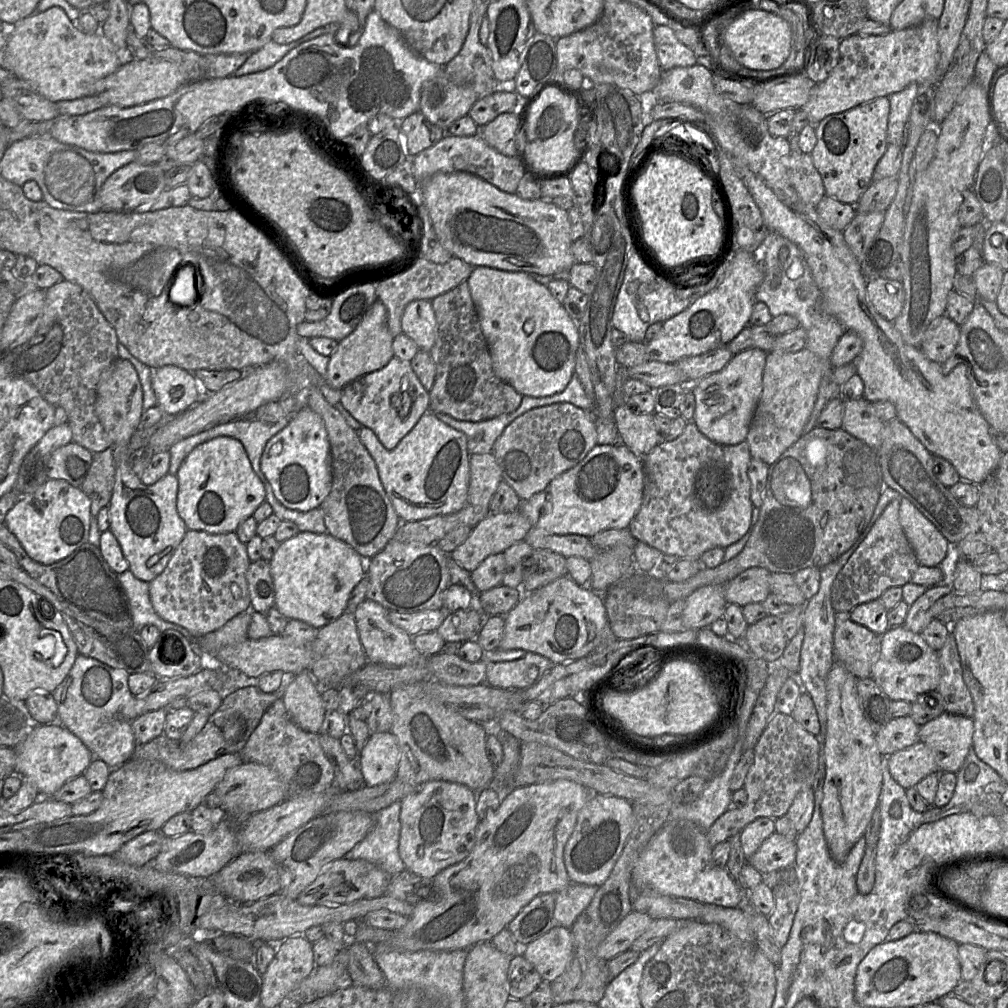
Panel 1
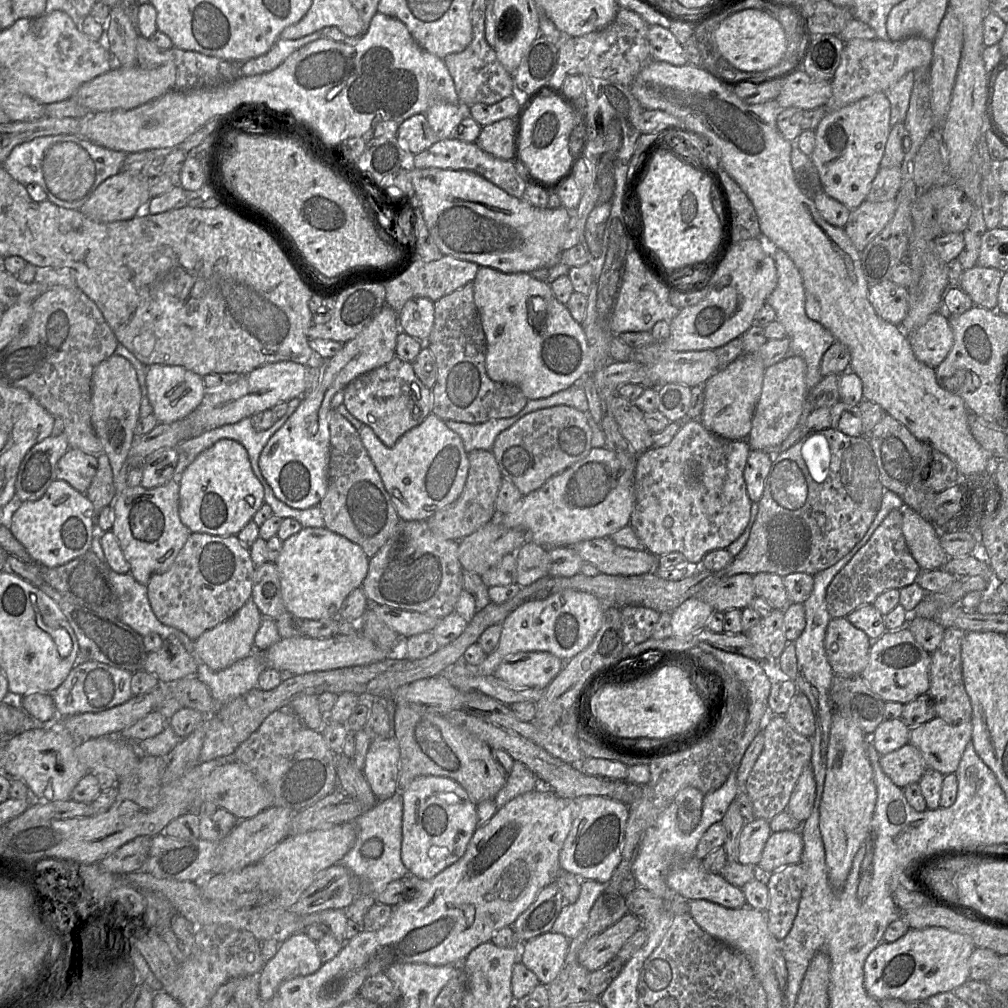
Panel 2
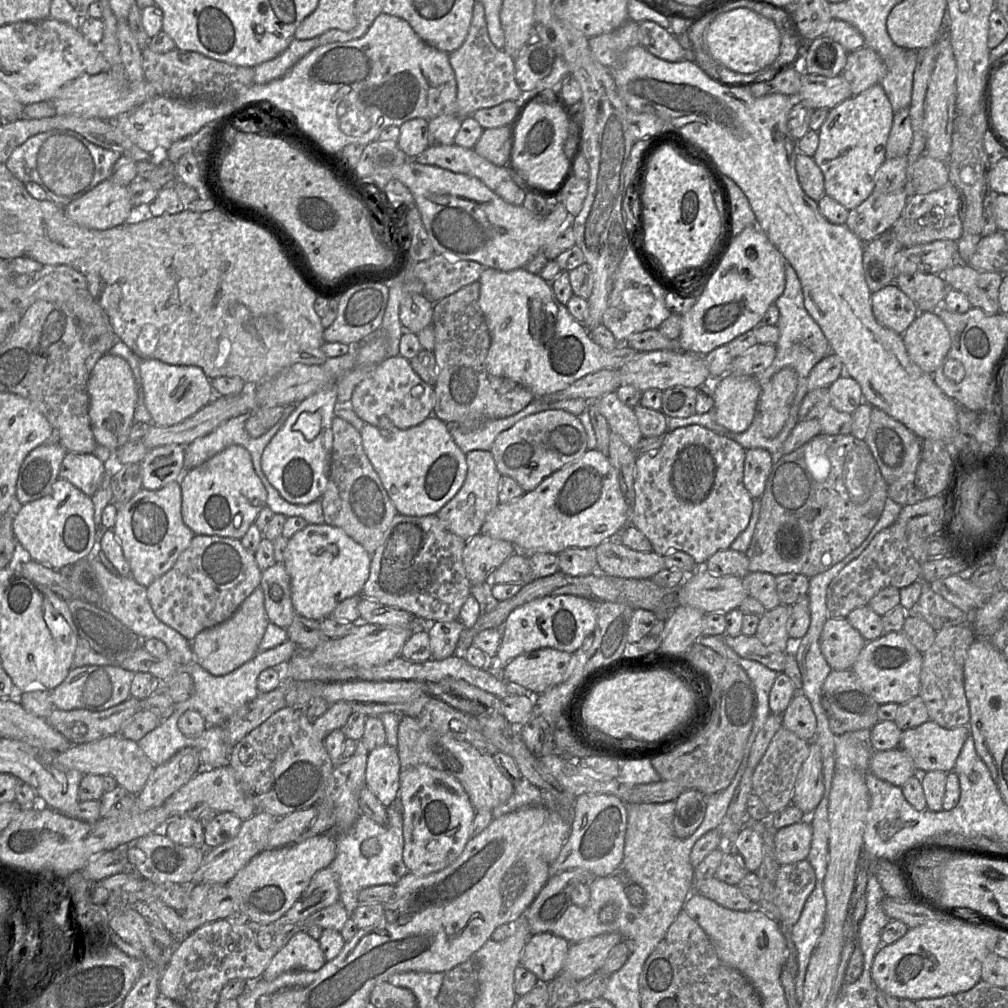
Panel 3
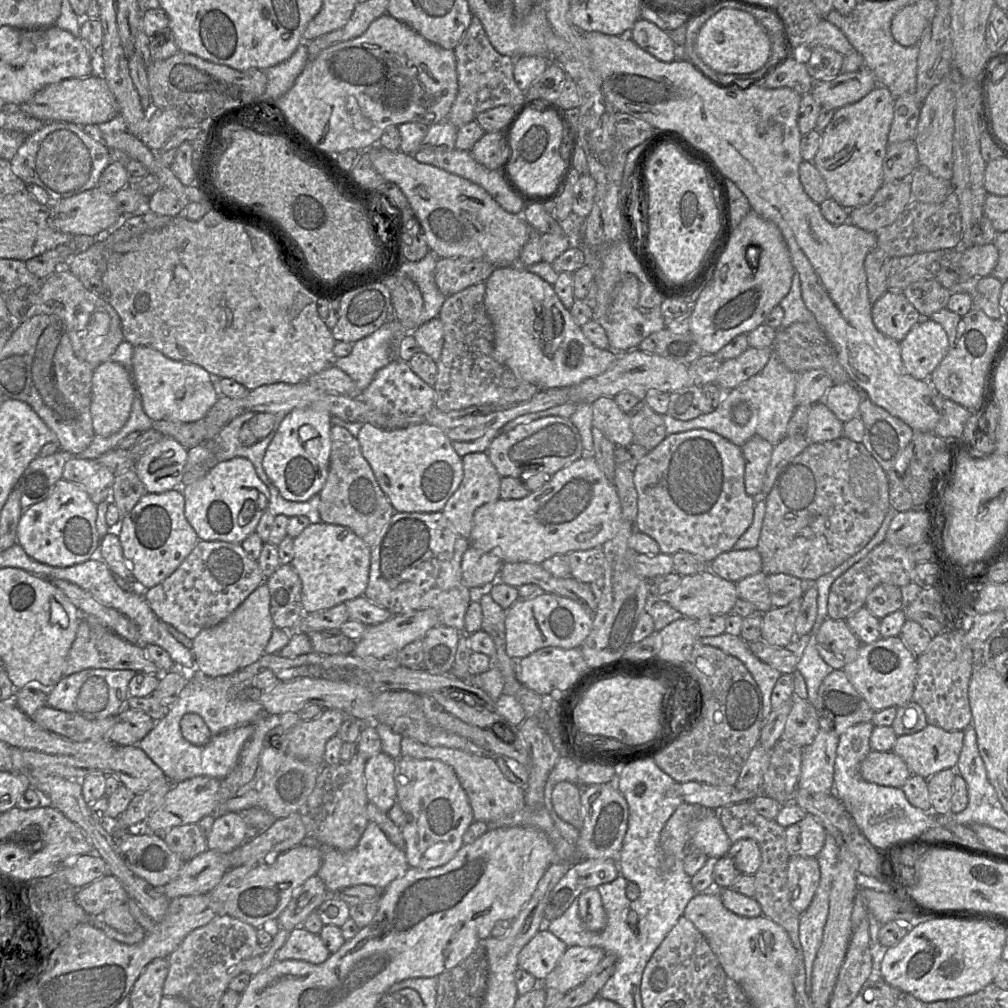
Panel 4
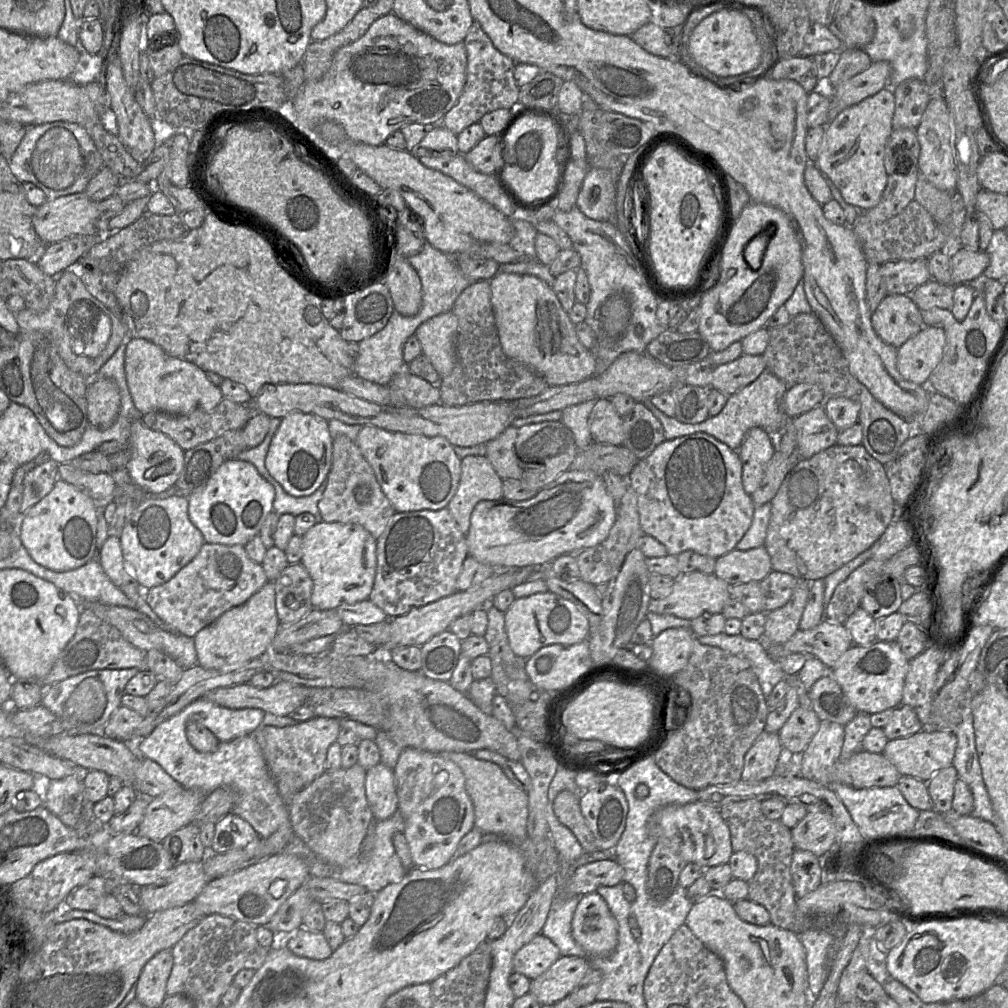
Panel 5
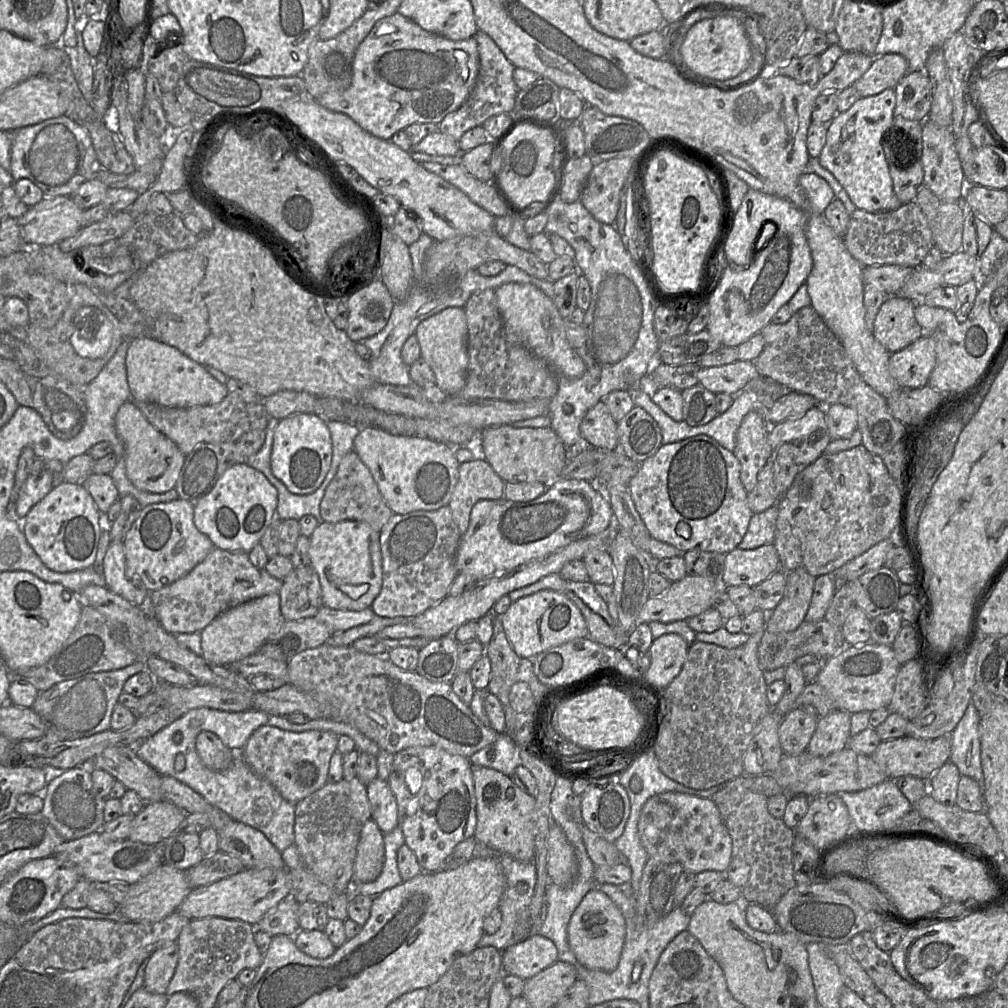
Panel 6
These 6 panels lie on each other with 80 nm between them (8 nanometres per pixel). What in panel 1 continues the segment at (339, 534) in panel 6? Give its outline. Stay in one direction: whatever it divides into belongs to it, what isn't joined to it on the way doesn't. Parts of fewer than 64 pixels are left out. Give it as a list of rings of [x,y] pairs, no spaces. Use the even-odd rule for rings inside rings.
[[[299,532],[279,544],[269,561],[275,588],[274,607],[289,620],[303,621],[317,629],[338,619],[347,610],[348,600],[355,586],[367,575],[367,561],[350,545],[329,533]]]

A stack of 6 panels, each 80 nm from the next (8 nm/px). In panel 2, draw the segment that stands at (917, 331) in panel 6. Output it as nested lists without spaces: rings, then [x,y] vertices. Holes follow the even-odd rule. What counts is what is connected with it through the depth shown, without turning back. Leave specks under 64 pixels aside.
[[[890,279],[869,287],[869,301],[884,320],[900,326],[909,310],[908,289]]]

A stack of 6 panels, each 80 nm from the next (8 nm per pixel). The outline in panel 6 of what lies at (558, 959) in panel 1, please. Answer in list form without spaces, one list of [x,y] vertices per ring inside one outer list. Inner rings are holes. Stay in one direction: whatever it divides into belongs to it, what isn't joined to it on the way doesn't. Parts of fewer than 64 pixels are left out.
[[[540,934],[513,943],[502,952],[503,974],[528,980],[558,961],[552,940]]]

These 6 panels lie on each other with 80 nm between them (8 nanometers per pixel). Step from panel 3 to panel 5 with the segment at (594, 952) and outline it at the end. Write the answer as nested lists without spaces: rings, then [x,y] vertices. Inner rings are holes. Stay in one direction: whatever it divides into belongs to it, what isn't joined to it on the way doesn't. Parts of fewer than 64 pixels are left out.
[[[561,955],[547,971],[531,980],[529,993],[541,1006],[555,1005],[567,997],[590,970],[588,958]]]

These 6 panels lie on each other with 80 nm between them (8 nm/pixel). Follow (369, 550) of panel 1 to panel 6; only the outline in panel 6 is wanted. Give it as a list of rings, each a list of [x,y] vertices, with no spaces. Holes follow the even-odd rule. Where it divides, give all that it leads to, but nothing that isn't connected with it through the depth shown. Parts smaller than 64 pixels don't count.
[[[354,450],[342,458],[335,476],[325,490],[319,510],[324,522],[362,521],[379,532],[393,514],[383,499],[371,472]]]

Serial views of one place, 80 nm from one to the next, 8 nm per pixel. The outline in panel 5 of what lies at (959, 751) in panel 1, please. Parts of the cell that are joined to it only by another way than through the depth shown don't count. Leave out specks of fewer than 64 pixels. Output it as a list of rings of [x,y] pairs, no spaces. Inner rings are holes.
[[[920,731],[908,737],[889,740],[882,754],[897,768],[901,776],[929,781],[936,772],[952,765],[956,746],[957,736],[953,731]]]

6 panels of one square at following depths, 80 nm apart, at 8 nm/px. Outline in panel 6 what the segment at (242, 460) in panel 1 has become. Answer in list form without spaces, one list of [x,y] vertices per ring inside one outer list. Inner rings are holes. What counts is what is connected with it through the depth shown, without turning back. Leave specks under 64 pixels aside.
[[[236,463],[214,488],[194,505],[194,524],[213,545],[226,551],[249,553],[276,517],[278,494],[263,473],[246,463]]]

